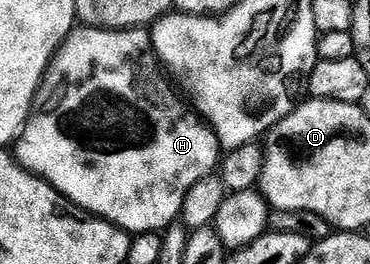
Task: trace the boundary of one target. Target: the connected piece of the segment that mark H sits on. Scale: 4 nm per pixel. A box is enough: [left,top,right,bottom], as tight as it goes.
[16,25,220,233]

